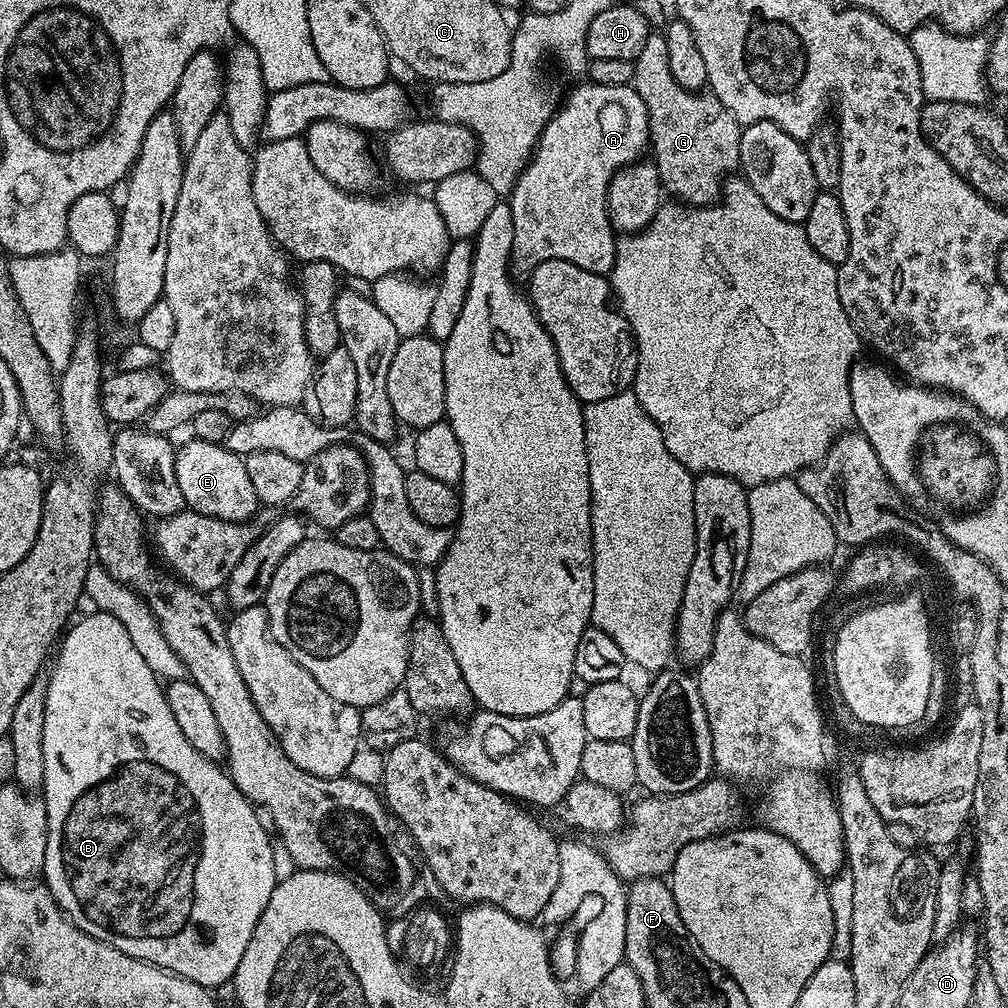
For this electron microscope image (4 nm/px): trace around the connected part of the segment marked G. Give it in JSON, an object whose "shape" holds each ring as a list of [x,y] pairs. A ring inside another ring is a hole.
{"shape":[[[650,34],[646,38],[646,46],[642,46],[642,54],[638,54],[632,66],[632,82],[631,87],[636,89],[638,98],[642,98],[642,102],[646,102],[646,110],[648,111],[648,138],[650,141],[650,156],[656,165],[658,174],[660,175],[660,187],[665,193],[668,192],[669,197],[679,198],[688,206],[703,206],[706,204],[715,204],[722,195],[724,181],[729,179],[730,174],[735,173],[740,168],[740,134],[742,125],[734,118],[734,114],[730,114],[730,110],[726,110],[726,106],[722,106],[722,102],[718,102],[718,98],[712,95],[711,91],[701,90],[699,92],[691,92],[682,86],[678,86],[678,82],[674,82],[674,78],[670,74],[670,58],[666,58],[666,42],[663,35]]]}

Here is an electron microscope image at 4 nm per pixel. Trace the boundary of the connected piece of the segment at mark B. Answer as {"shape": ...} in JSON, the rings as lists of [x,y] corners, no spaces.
{"shape":[[[99,610],[93,611],[93,613],[93,616],[82,617],[76,625],[73,623],[71,627],[63,633],[62,639],[58,644],[58,650],[60,646],[60,657],[57,658],[56,665],[53,666],[52,672],[49,671],[47,673],[46,716],[42,722],[42,755],[46,757],[46,774],[44,775],[44,782],[42,785],[42,799],[45,804],[46,818],[48,819],[48,837],[46,838],[42,880],[48,889],[48,893],[56,900],[56,905],[60,907],[61,912],[63,912],[72,923],[77,924],[77,926],[86,934],[90,934],[94,938],[98,938],[102,942],[106,942],[110,946],[122,950],[122,954],[130,954],[130,958],[138,958],[147,964],[165,968],[167,972],[173,972],[182,978],[190,978],[190,982],[198,982],[204,988],[215,990],[219,988],[221,984],[229,983],[232,977],[236,975],[238,962],[242,962],[242,954],[246,954],[246,946],[250,942],[250,934],[254,934],[254,926],[258,926],[258,918],[262,918],[262,910],[266,910],[266,902],[270,902],[270,894],[277,886],[273,869],[273,841],[271,839],[268,840],[268,832],[264,829],[265,821],[262,819],[261,813],[257,811],[251,800],[245,798],[244,795],[236,789],[234,782],[227,771],[225,771],[217,761],[206,758],[202,754],[198,754],[198,750],[194,750],[194,746],[190,746],[190,742],[186,742],[186,738],[182,734],[182,729],[178,726],[178,721],[175,720],[174,713],[170,711],[170,706],[166,702],[161,681],[150,670],[150,666],[146,666],[146,662],[142,662],[142,654],[138,654],[137,648],[134,647],[133,640],[130,639],[130,634],[126,634],[122,622],[118,622],[118,618],[114,618],[110,614],[106,614]]]}

